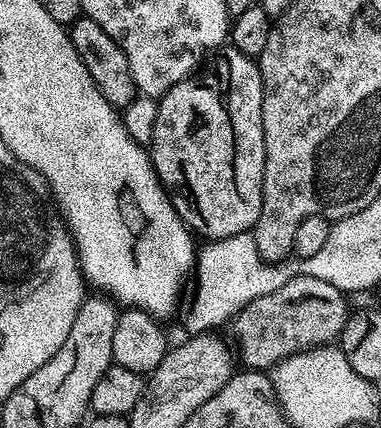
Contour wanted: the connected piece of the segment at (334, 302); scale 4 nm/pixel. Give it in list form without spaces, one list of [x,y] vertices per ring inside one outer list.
[[[295,273],[291,279],[290,276],[283,278],[280,289],[256,297],[234,316],[232,328],[238,338],[237,354],[242,354],[247,368],[270,369],[296,351],[333,344],[346,324],[346,299],[336,285],[320,281],[320,277]]]

